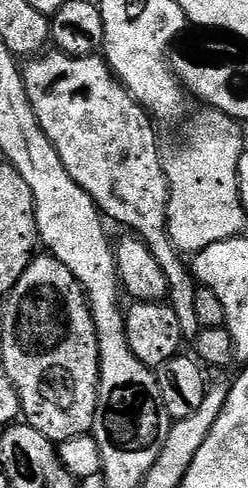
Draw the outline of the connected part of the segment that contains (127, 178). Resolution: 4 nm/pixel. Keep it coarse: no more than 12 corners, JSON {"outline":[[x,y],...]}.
{"outline":[[99,54],[28,59],[25,94],[69,178],[168,279],[197,281],[169,238],[156,125]]}

